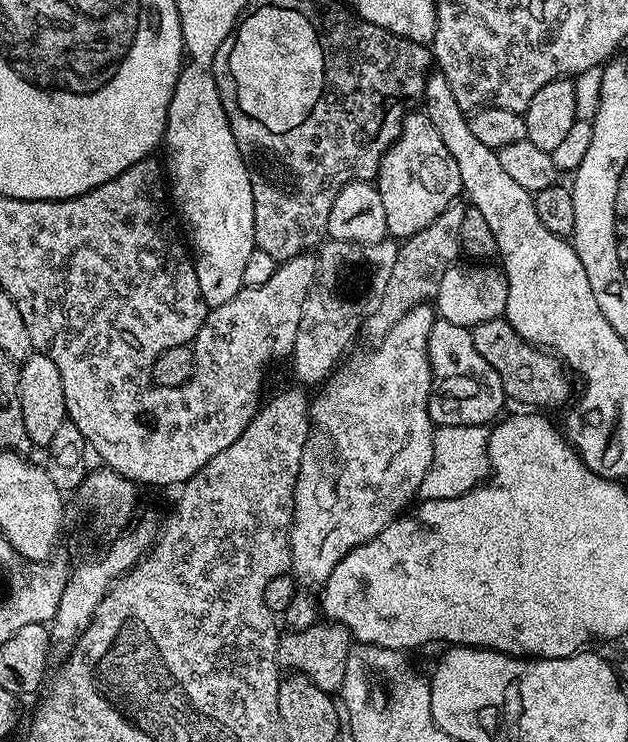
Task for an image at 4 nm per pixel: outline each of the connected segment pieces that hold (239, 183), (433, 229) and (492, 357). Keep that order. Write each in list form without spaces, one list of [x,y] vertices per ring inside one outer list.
[[[181,78],[176,83],[168,107],[168,125],[164,128],[162,144],[165,149],[168,147],[166,172],[171,180],[170,196],[174,201],[175,211],[180,216],[184,215],[188,232],[192,235],[190,252],[194,257],[202,298],[209,309],[215,310],[218,306],[230,302],[230,298],[234,298],[234,294],[238,294],[244,287],[242,269],[246,267],[250,254],[257,246],[254,234],[254,190],[250,186],[250,174],[246,170],[246,162],[240,157],[238,142],[234,142],[222,98],[212,79]]]
[[[457,202],[450,205],[426,230],[418,230],[408,240],[403,241],[396,249],[396,261],[390,279],[386,281],[386,294],[382,294],[382,303],[370,318],[362,325],[363,335],[368,335],[372,342],[379,342],[394,325],[414,306],[435,301],[440,296],[440,287],[448,268],[461,259],[459,231],[465,212],[465,205]]]
[[[504,318],[473,324],[470,331],[478,354],[482,354],[482,358],[494,366],[498,378],[502,378],[502,390],[509,401],[517,400],[524,404],[520,406],[531,406],[536,410],[548,410],[544,408],[556,408],[559,404],[569,403],[568,395],[572,392],[569,373],[551,351],[523,340],[515,332],[514,326]]]

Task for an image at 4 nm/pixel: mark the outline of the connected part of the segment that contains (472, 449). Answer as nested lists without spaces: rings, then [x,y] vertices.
[[[482,424],[474,426],[437,427],[432,433],[434,454],[426,478],[422,478],[418,496],[421,501],[458,498],[488,479],[490,465],[488,462],[489,429]]]

